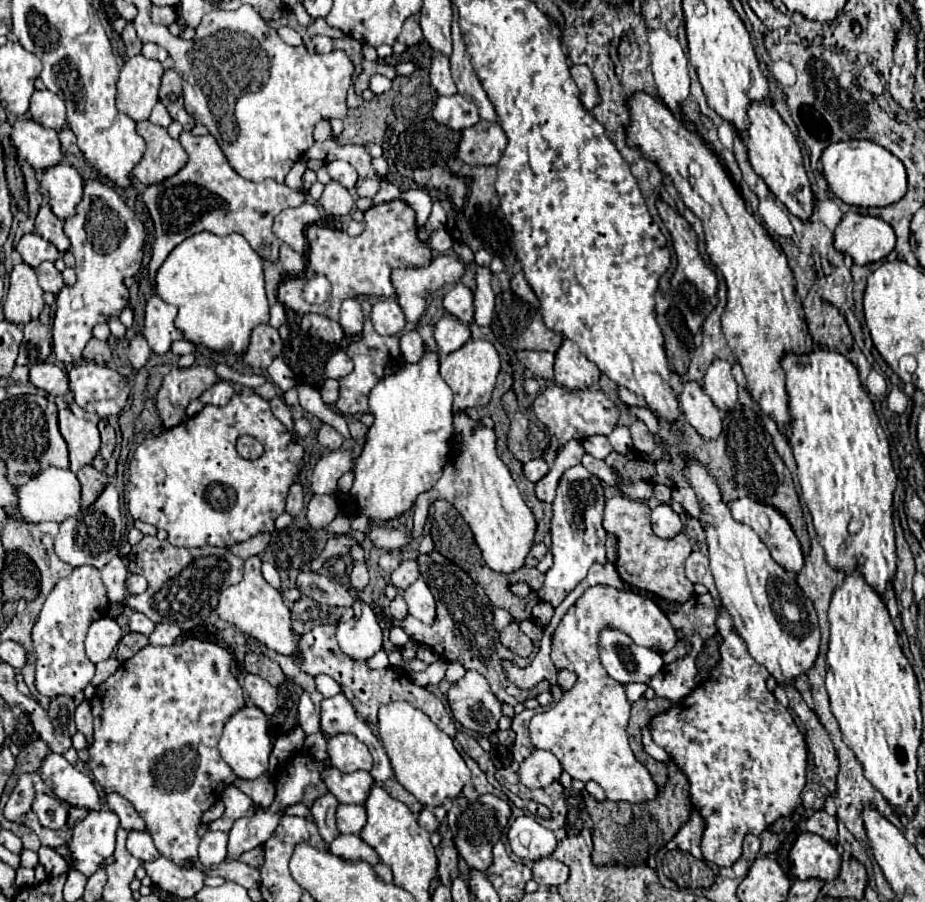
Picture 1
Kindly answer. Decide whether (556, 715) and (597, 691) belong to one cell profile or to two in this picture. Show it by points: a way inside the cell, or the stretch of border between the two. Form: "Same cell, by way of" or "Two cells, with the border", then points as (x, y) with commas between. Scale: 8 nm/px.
Same cell, by way of (577, 694)

